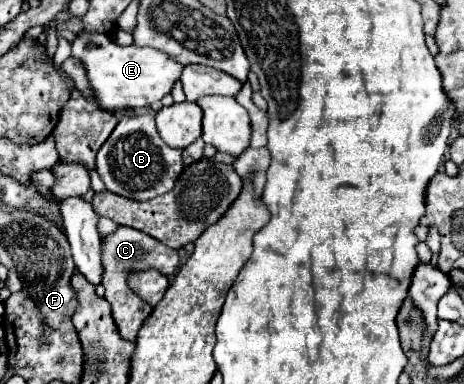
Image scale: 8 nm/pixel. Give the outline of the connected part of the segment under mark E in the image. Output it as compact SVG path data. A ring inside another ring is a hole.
M83 31L77 33L77 37L71 41L71 57L81 61L87 73L87 81L93 93L95 103L109 113L115 113L117 109L135 109L135 107L147 107L155 101L159 101L163 95L167 95L173 87L173 83L179 79L183 65L175 63L165 55L163 51L157 51L153 47L121 47L113 43L105 33L95 31Z

